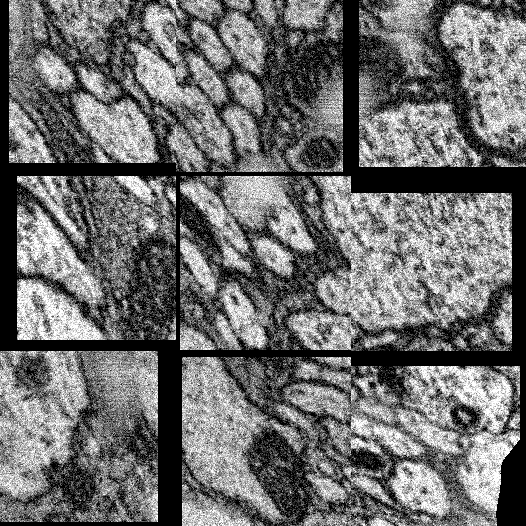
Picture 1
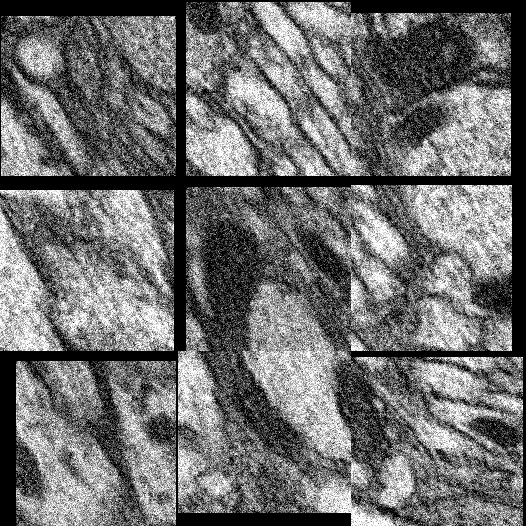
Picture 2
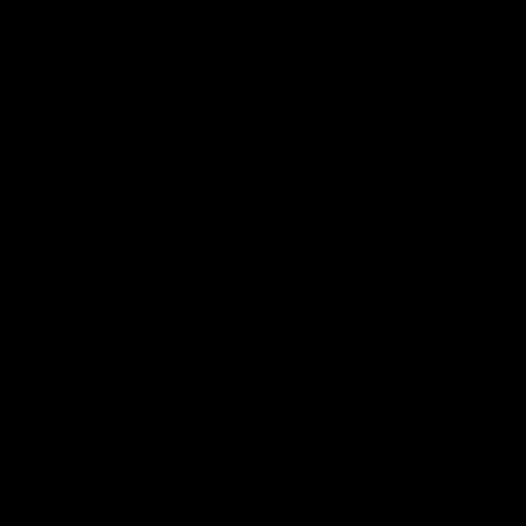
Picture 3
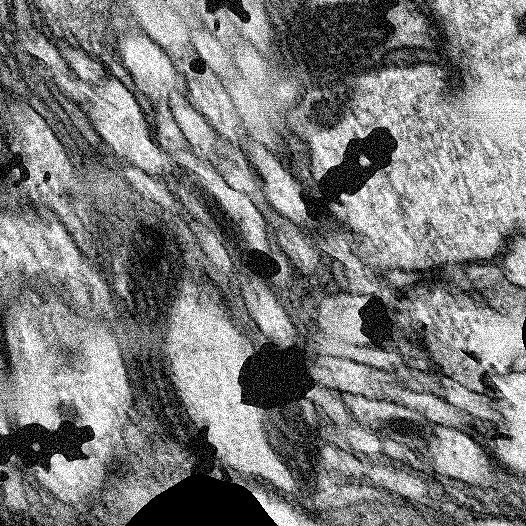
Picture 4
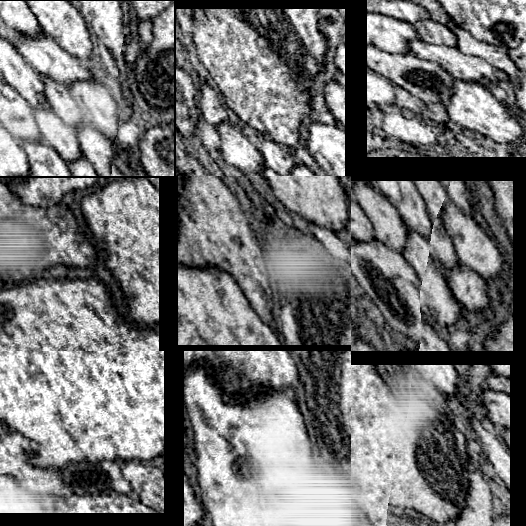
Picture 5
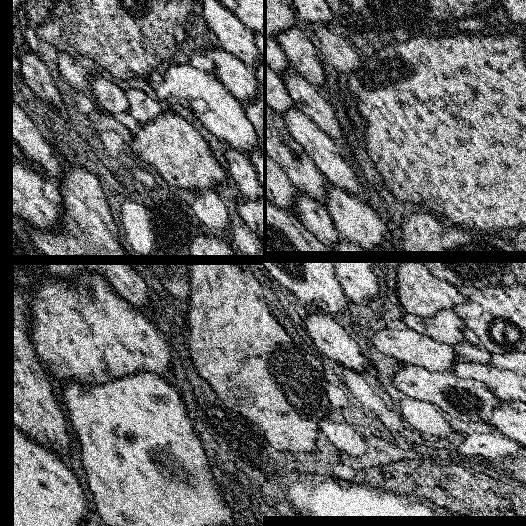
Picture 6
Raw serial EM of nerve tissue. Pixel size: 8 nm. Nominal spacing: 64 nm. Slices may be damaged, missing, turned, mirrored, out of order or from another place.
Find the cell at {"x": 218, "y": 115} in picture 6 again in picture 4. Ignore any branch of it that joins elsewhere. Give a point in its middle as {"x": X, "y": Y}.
{"x": 152, "y": 69}

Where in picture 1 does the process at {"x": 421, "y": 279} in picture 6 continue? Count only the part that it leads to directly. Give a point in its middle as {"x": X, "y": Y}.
{"x": 340, "y": 339}

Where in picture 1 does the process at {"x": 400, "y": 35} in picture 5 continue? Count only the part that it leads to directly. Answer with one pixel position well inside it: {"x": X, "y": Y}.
{"x": 322, "y": 401}

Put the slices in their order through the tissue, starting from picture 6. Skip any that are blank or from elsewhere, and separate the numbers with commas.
6, 2, 5, 4, 1

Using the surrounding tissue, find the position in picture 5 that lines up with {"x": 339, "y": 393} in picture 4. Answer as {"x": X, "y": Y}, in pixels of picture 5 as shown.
{"x": 493, "y": 427}

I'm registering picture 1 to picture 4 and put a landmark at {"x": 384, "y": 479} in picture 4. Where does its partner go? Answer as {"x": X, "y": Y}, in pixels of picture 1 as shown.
{"x": 354, "y": 513}

